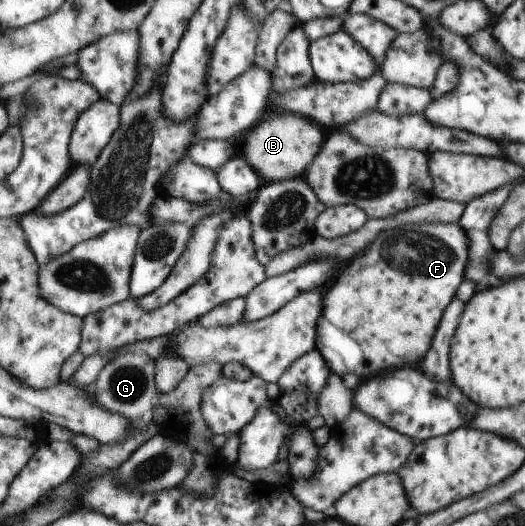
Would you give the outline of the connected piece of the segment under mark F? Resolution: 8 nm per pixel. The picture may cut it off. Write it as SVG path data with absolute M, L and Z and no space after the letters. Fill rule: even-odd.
M459 223L404 225L381 233L372 245L358 254L322 294L322 313L317 323L316 347L329 370L342 378L346 374L366 380L390 368L412 366L426 357L441 317L460 284L469 262L469 239Z

